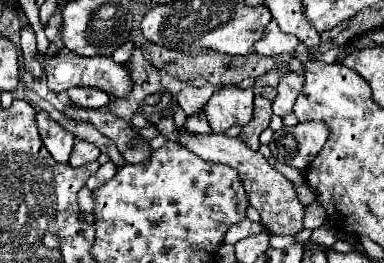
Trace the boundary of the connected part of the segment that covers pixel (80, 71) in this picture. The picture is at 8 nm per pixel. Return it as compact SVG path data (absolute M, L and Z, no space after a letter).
M62 48L54 56L46 56L46 76L48 76L48 88L52 92L66 92L70 88L98 88L104 90L112 98L124 98L128 92L132 92L132 76L128 68L122 64L116 64L112 58L102 58L102 56L76 56L74 52L68 52Z

